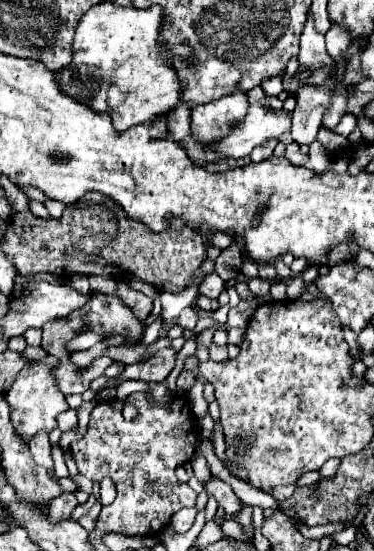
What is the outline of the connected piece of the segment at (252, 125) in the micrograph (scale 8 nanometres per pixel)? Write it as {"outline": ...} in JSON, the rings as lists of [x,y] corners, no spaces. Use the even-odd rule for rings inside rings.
{"outline":[[[261,87],[251,89],[247,93],[249,97],[249,115],[245,115],[245,121],[241,121],[241,125],[233,127],[233,133],[225,135],[223,139],[215,141],[215,143],[197,143],[193,137],[185,137],[179,141],[179,145],[189,153],[189,157],[193,157],[193,161],[197,161],[197,165],[205,165],[205,163],[217,163],[221,159],[239,159],[239,157],[247,157],[257,145],[269,141],[269,139],[279,139],[285,131],[291,129],[291,117],[283,111],[275,111],[269,109],[265,103],[265,93],[261,91]]]}

